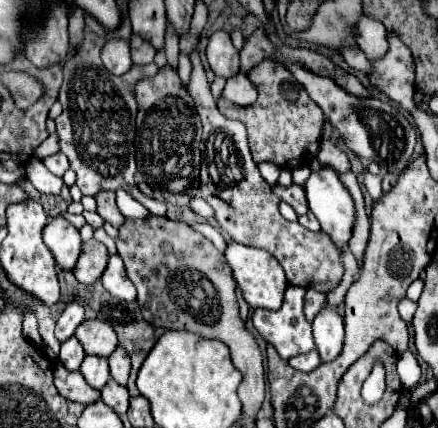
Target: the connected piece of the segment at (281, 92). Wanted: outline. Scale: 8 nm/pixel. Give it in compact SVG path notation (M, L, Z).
M267 60L267 62L261 62L257 68L251 68L249 80L259 90L257 102L253 106L243 108L243 106L221 106L221 100L219 100L217 102L219 112L227 118L237 118L247 126L249 148L257 164L273 162L287 170L309 166L319 152L321 128L325 122L323 110L307 96L307 92L293 78L293 74L277 62Z

